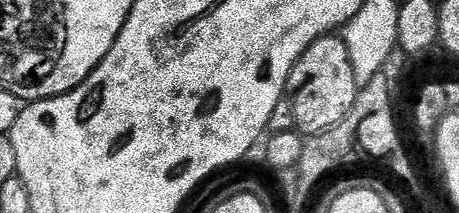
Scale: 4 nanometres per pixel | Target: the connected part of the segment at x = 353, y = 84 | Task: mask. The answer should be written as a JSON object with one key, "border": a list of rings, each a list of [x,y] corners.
{"border":[[[334,33],[320,36],[296,61],[286,82],[286,95],[296,117],[296,128],[303,136],[319,135],[350,119],[358,105],[360,85],[356,73],[352,73],[345,38]]]}

